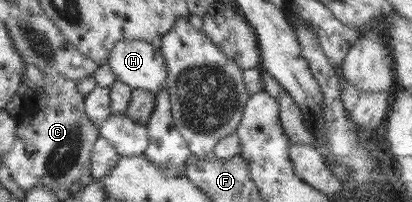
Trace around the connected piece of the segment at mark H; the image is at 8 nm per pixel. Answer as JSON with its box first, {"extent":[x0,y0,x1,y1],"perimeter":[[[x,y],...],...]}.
{"extent":[106,40,168,94],"perimeter":[[[118,40],[109,51],[106,63],[116,80],[132,89],[142,88],[155,94],[165,90],[168,70],[159,46],[144,40]]]}

